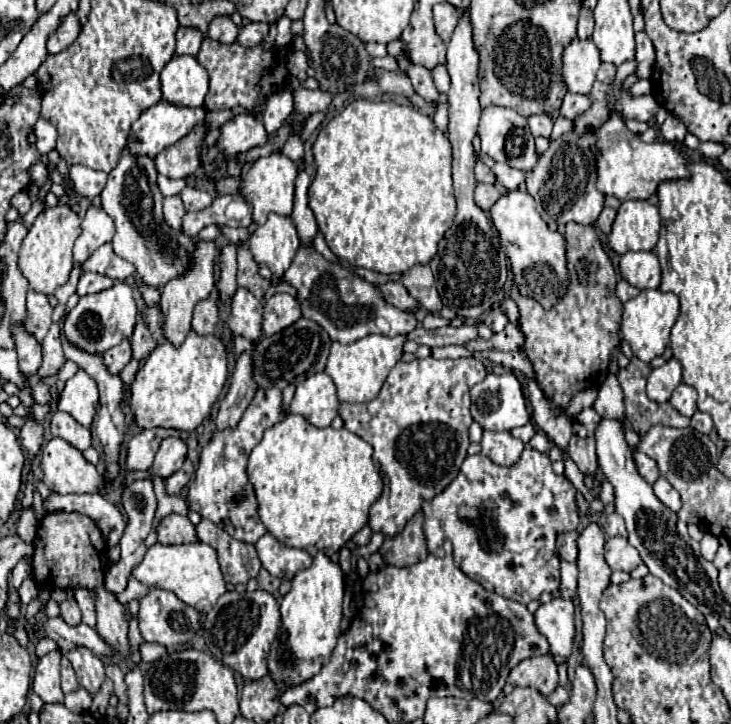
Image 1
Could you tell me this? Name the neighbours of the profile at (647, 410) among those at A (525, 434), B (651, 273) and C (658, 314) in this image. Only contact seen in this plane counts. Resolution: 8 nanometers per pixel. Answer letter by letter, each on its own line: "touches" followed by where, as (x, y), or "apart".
A: apart
B: apart
C: touches (641, 360)

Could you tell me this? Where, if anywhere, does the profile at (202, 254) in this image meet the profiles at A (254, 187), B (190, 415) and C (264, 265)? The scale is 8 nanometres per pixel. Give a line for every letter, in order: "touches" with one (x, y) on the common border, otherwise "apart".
A: apart
B: touches (174, 345)
C: apart

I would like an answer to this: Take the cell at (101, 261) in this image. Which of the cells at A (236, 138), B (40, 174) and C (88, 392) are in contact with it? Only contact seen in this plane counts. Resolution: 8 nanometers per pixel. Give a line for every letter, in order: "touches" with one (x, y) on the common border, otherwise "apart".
A: apart
B: apart
C: apart

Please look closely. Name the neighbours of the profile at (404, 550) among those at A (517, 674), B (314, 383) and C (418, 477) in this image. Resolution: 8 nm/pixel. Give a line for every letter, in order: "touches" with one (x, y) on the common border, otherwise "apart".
A: apart
B: apart
C: touches (405, 524)

